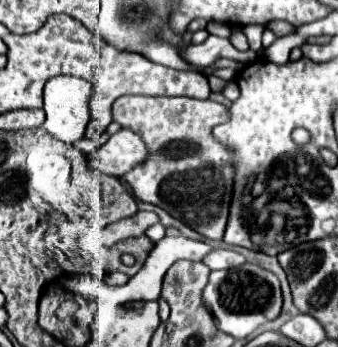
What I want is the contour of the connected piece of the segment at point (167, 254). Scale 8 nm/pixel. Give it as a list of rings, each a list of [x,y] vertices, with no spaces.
[[[164,237],[158,241],[158,247],[152,249],[144,267],[134,275],[126,285],[112,287],[112,293],[118,301],[138,301],[138,299],[158,299],[160,287],[166,271],[172,263],[180,259],[200,261],[212,247],[204,241],[194,241],[186,237]]]

